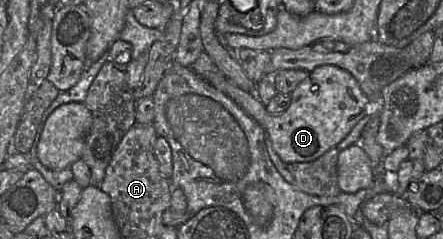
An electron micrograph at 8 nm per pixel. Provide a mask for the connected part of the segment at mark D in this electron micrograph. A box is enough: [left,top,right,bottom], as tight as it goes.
[206,65,370,163]

